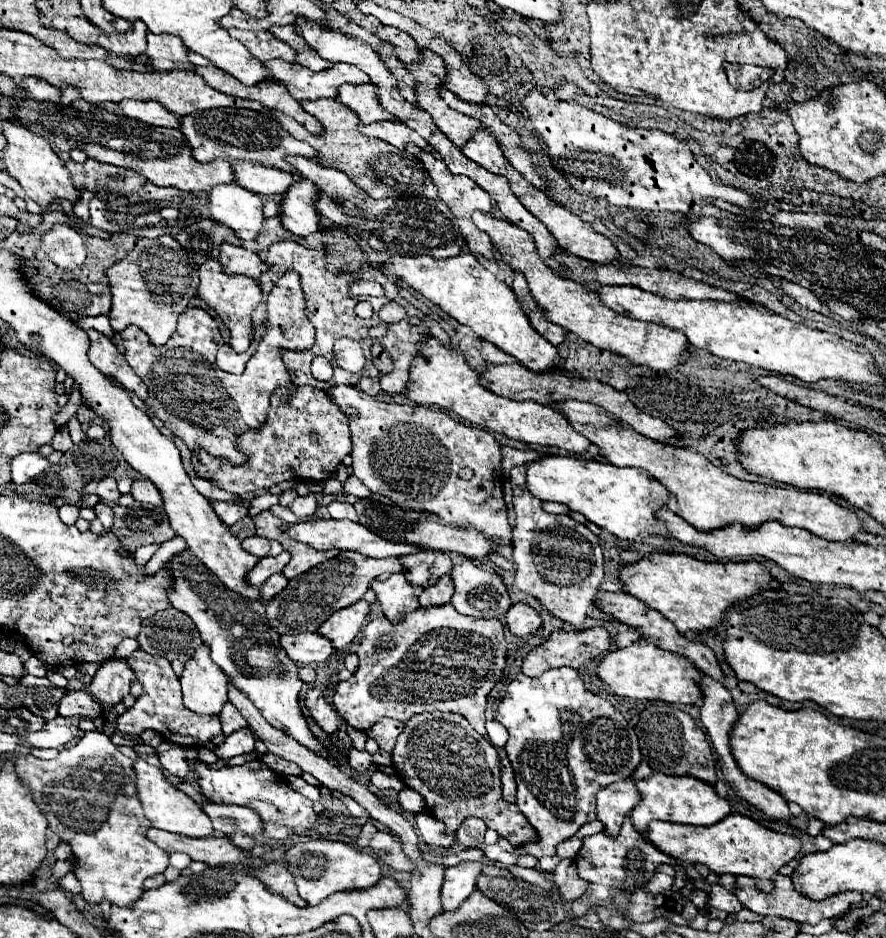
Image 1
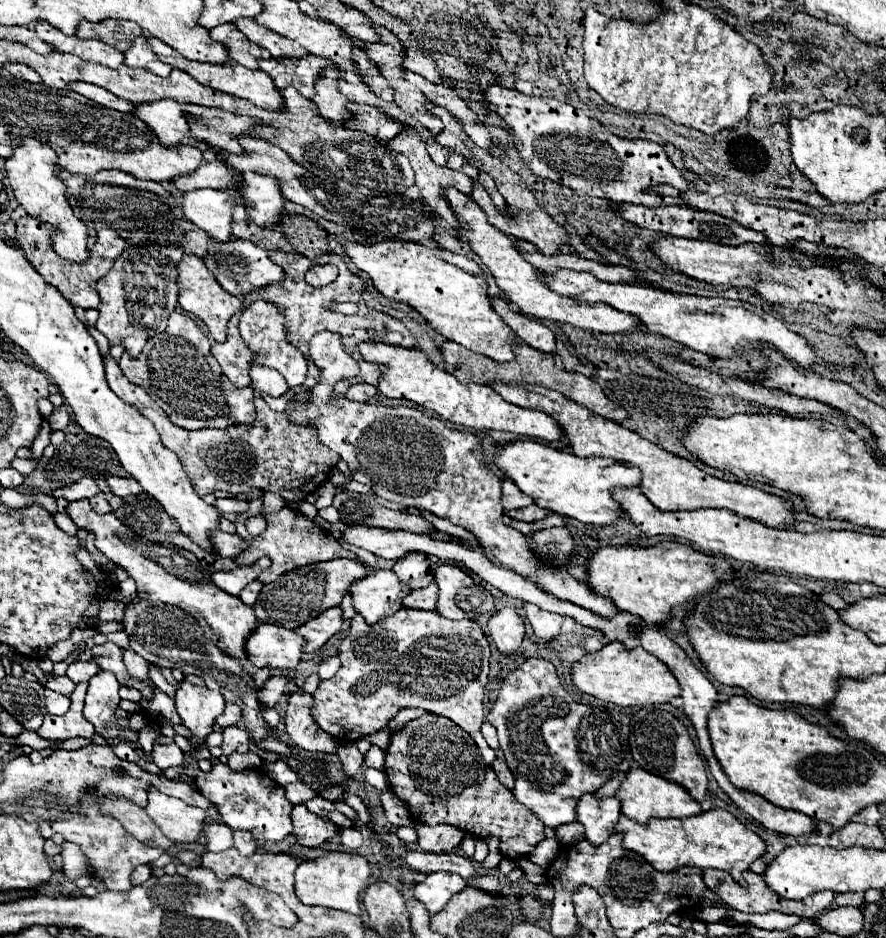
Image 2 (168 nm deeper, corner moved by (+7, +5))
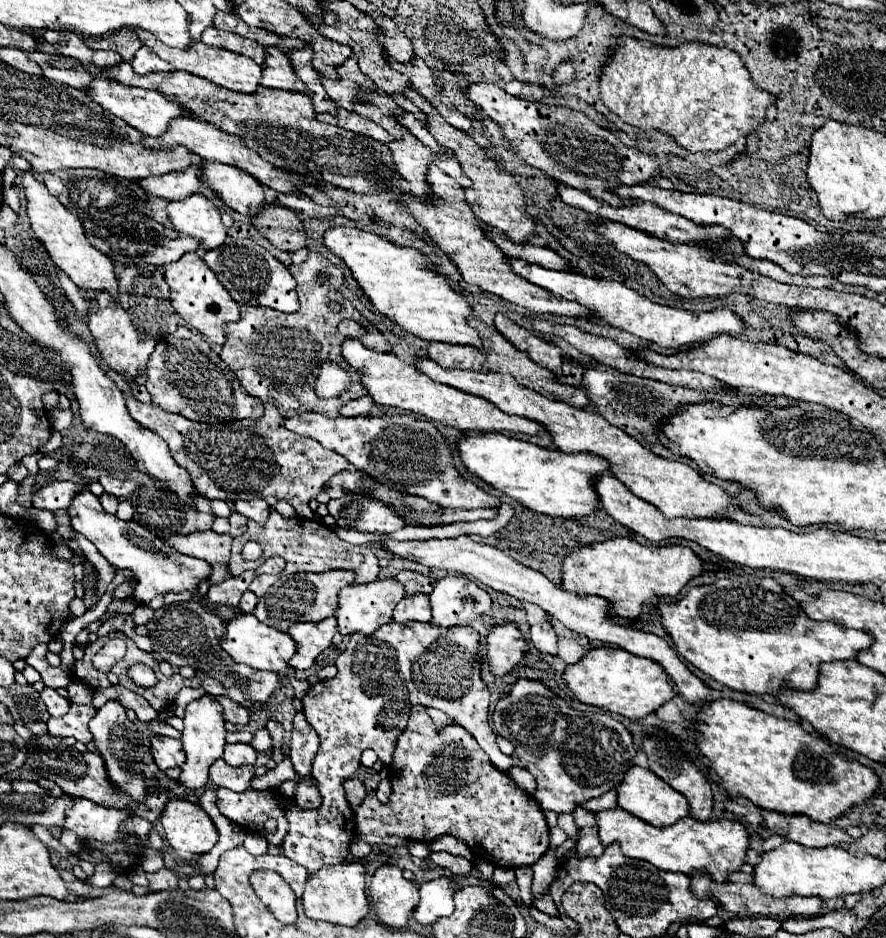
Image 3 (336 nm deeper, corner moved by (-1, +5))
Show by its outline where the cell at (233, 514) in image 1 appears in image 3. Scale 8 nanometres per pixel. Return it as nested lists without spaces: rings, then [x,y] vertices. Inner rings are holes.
[[[239,500],[235,502],[235,510],[243,516],[247,516],[249,520],[255,522],[265,522],[269,518],[269,504],[265,500]]]

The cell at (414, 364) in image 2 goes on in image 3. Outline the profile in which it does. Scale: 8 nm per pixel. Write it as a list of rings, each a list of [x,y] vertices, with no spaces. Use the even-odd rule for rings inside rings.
[[[347,338],[341,344],[341,356],[349,362],[349,366],[353,370],[359,372],[359,376],[361,376],[359,382],[363,384],[363,388],[367,390],[367,394],[373,398],[375,404],[403,408],[417,416],[425,416],[431,422],[441,422],[441,424],[447,424],[451,428],[465,430],[465,432],[469,432],[469,430],[471,432],[509,430],[509,432],[523,432],[523,434],[543,434],[545,432],[545,428],[541,428],[541,424],[537,424],[533,420],[525,420],[521,416],[509,416],[479,396],[471,396],[457,388],[437,384],[431,378],[427,378],[425,374],[421,374],[419,370],[415,370],[409,362],[403,362],[393,354],[381,354],[381,352],[367,350],[359,340]]]

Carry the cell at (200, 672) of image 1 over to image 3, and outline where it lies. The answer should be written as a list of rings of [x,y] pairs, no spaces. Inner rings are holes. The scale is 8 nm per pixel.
[[[203,696],[195,702],[191,702],[185,708],[185,728],[183,728],[183,750],[185,750],[185,764],[181,766],[181,776],[179,776],[179,784],[189,788],[189,790],[199,790],[203,786],[207,786],[209,782],[209,768],[215,760],[223,758],[223,748],[225,748],[225,722],[221,718],[223,708],[221,704],[217,704],[213,698]]]

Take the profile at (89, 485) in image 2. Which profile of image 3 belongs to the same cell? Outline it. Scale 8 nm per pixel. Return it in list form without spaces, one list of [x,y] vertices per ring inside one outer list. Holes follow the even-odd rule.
[[[49,482],[47,486],[41,486],[31,502],[35,508],[41,508],[41,510],[51,510],[51,512],[57,512],[57,510],[63,510],[65,506],[69,508],[69,502],[75,498],[77,492],[81,492],[81,484],[75,484],[75,482]]]

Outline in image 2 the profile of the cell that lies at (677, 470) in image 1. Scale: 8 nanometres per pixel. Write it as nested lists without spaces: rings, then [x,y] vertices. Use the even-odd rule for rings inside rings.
[[[495,382],[493,388],[511,404],[517,404],[521,408],[541,410],[553,416],[565,430],[565,436],[569,438],[569,444],[575,456],[581,456],[581,458],[605,456],[605,458],[625,460],[637,466],[643,472],[641,492],[659,510],[681,512],[681,510],[699,510],[699,508],[727,508],[745,518],[761,520],[763,524],[773,528],[791,528],[795,524],[795,510],[793,506],[789,506],[785,498],[749,484],[715,478],[699,470],[693,462],[677,454],[669,454],[669,450],[661,450],[661,446],[641,438],[637,432],[627,430],[621,424],[615,424],[607,418],[601,418],[599,414],[591,414],[589,408],[565,398],[563,394],[557,394],[555,390],[549,390],[545,386],[535,386],[535,384],[503,384],[503,382]]]

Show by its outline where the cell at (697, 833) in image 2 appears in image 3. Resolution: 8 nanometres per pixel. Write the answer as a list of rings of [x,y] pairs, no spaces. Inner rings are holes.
[[[621,808],[595,812],[595,820],[603,846],[619,842],[623,854],[629,858],[647,860],[659,870],[667,872],[689,874],[693,870],[699,870],[703,874],[709,874],[715,882],[725,882],[727,874],[737,872],[749,850],[747,830],[733,820],[695,822],[691,816],[687,816],[667,828],[655,828],[635,816],[629,816]]]

